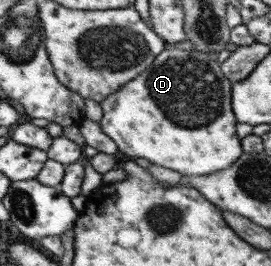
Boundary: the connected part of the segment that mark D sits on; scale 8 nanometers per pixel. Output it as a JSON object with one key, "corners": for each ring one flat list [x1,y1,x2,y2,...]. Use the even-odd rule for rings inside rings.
{"corners":[[165,45,153,63,117,91,100,101,101,131,116,145,116,151,130,159,143,157,150,163,177,171,182,176,209,175,229,167,241,155,240,139,235,134,235,118,230,104,232,83,209,53,179,50]]}

